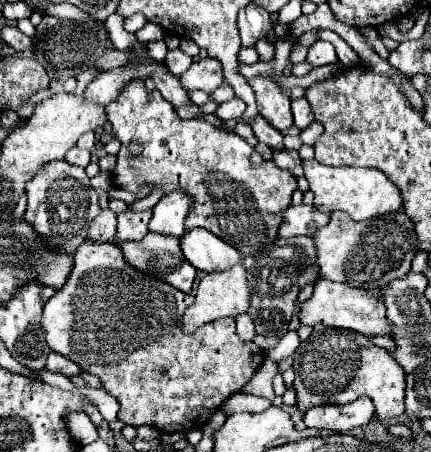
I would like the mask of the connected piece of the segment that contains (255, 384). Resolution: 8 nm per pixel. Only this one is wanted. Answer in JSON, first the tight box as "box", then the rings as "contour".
{"box":[242,357,278,399],"contour":[[[268,357],[264,359],[264,363],[260,365],[260,369],[256,371],[256,375],[250,379],[250,383],[246,387],[242,387],[244,393],[256,393],[268,399],[274,399],[274,391],[272,391],[272,377],[278,371],[274,361],[268,361]]]}

